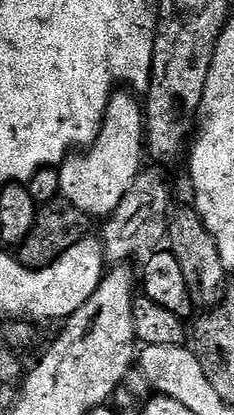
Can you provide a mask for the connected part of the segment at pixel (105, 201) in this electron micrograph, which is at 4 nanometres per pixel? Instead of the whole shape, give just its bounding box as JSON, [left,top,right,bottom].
[59,89,146,220]

